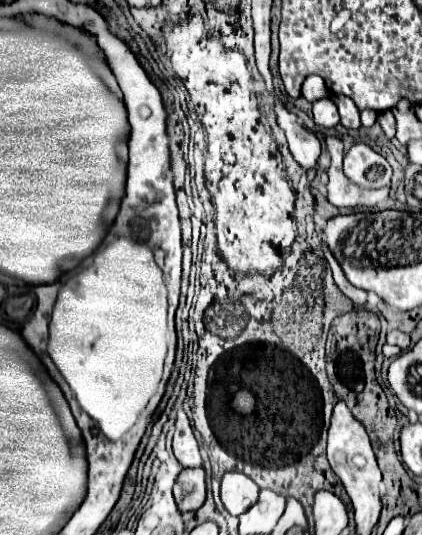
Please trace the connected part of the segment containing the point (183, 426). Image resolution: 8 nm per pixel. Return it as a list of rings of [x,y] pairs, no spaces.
[[[178,410],[176,430],[174,430],[174,438],[172,438],[172,448],[174,448],[174,456],[178,458],[178,462],[180,462],[184,468],[202,466],[198,442],[196,442],[196,438],[194,438],[194,432],[192,432],[192,428],[190,428],[190,422],[188,422],[184,410]]]

